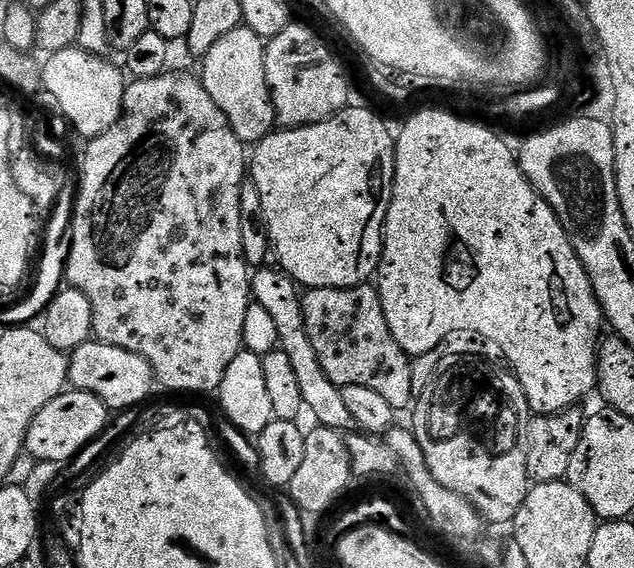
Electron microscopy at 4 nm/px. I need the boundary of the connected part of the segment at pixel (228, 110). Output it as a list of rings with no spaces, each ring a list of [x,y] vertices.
[[[244,25],[236,27],[231,29],[231,33],[219,37],[215,45],[211,45],[211,49],[203,57],[202,63],[205,64],[202,65],[201,71],[199,70],[200,81],[207,89],[207,93],[211,93],[211,101],[215,101],[219,109],[223,109],[223,117],[227,117],[231,129],[235,129],[235,137],[239,137],[239,141],[246,145],[261,143],[268,135],[272,135],[278,126],[271,89],[267,85],[265,44],[266,40],[261,39],[259,33],[255,33],[250,27]]]

